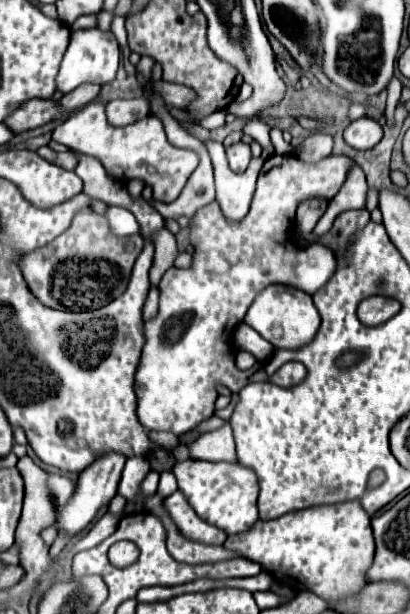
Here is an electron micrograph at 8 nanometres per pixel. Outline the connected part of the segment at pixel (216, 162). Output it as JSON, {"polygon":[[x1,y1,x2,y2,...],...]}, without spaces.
{"polygon":[[206,142,214,178,216,178,216,202,220,204,222,214,230,222,240,222,250,208,254,196,256,181,265,160,260,156,252,158,243,174,234,174,227,162,225,148,220,142]]}

